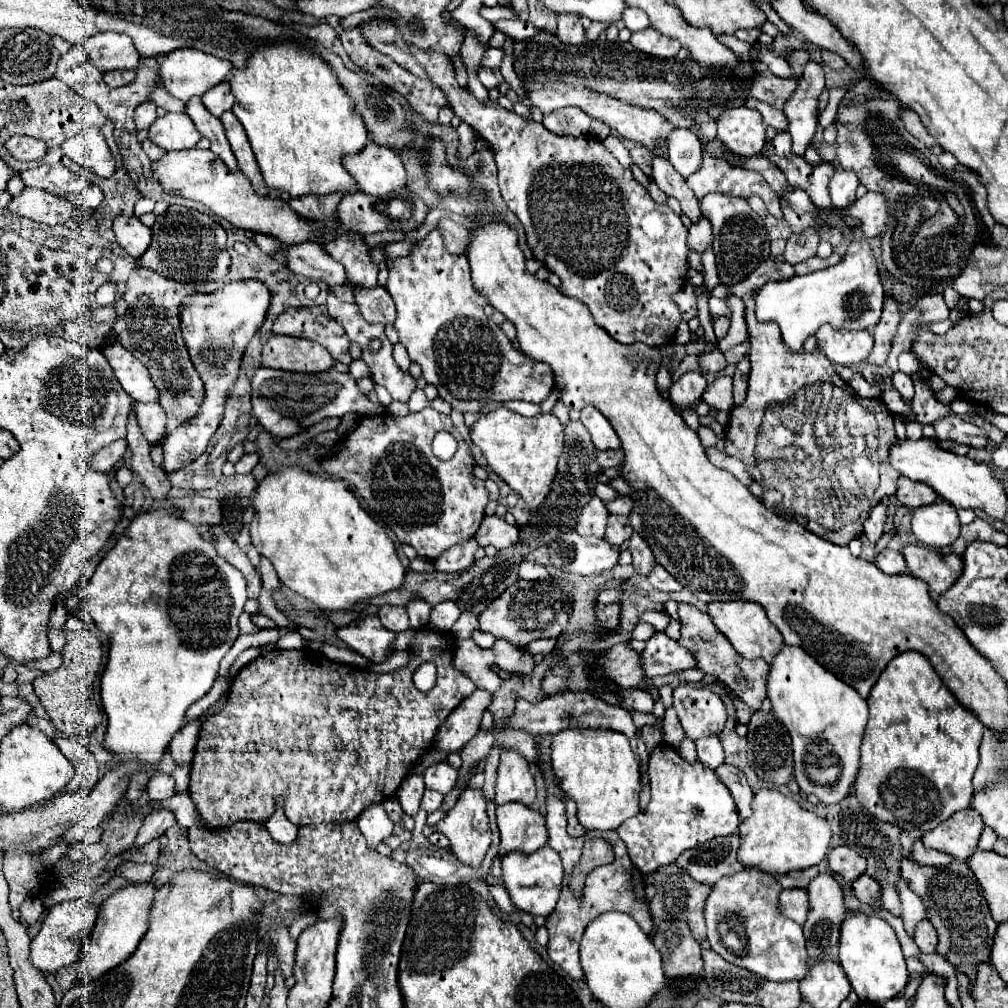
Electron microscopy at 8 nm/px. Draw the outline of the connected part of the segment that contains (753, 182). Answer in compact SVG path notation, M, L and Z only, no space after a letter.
M704 154L702 168L686 178L686 184L694 190L696 198L702 200L708 192L724 192L732 196L748 198L750 194L758 194L768 212L774 218L782 218L778 196L772 192L772 188L766 184L762 174L746 170L746 168L734 168L726 162L720 162L718 158L708 158Z

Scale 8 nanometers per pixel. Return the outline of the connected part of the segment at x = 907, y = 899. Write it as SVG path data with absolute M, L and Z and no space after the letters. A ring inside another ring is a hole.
M898 880L898 890L900 890L900 906L902 906L902 920L906 934L912 936L916 924L920 922L920 910L926 910L926 906L920 902L920 898L906 886L904 880Z

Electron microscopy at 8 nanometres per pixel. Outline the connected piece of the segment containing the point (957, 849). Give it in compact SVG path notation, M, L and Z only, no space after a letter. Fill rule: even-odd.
M968 808L960 814L952 814L948 822L942 822L934 830L926 832L922 836L922 842L928 848L952 854L958 860L966 860L978 848L978 838L982 830L984 822L980 814Z

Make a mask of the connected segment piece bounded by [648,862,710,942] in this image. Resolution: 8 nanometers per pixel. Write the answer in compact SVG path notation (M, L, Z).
M676 862L668 864L668 866L660 866L656 872L648 874L650 878L654 878L654 888L656 888L656 896L650 902L650 912L654 918L674 918L674 920L684 920L688 922L694 938L698 942L706 940L706 924L704 924L704 902L710 894L710 886L696 882L694 878L690 878L690 874L682 868L676 866Z

